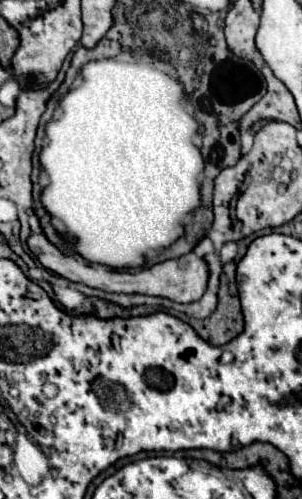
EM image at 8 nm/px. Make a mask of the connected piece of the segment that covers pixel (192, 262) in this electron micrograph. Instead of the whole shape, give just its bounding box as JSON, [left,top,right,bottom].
[27,233,209,303]

